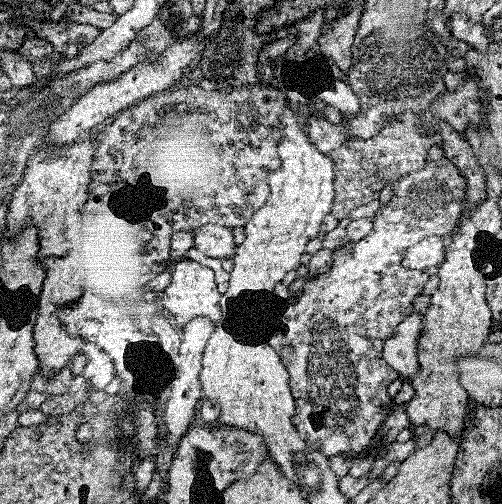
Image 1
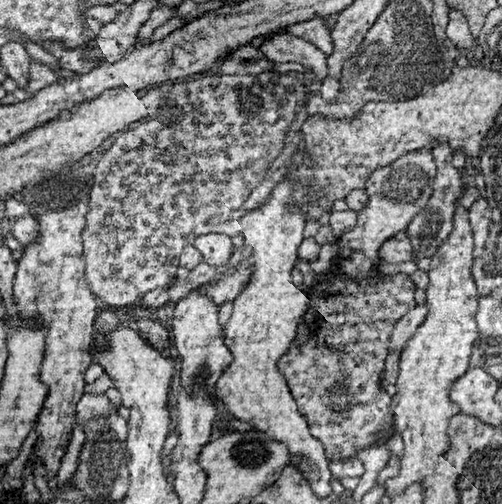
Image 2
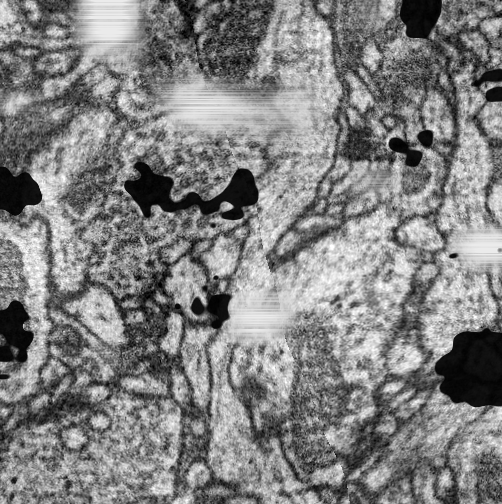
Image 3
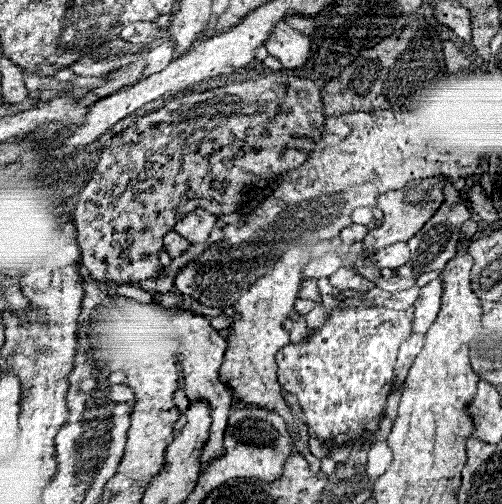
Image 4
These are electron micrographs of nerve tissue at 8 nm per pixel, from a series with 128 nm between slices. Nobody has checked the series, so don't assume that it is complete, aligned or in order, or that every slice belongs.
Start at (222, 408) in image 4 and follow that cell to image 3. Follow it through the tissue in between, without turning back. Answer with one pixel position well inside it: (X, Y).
(186, 282)

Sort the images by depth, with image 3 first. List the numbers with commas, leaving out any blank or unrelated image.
3, 1, 2, 4

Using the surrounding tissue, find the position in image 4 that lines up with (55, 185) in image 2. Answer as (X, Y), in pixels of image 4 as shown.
(50, 182)

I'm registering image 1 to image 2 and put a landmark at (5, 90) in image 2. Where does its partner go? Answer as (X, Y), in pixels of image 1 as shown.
(3, 80)

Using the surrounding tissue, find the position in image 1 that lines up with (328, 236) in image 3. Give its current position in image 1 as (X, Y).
(331, 258)

